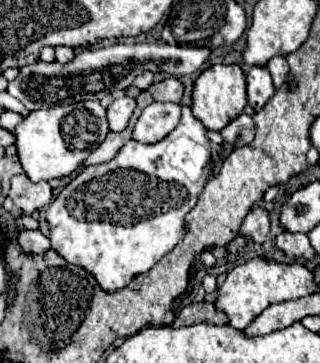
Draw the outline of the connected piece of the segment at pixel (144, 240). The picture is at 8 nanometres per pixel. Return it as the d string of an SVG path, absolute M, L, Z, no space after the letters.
M182 106L182 120L180 120L180 124L178 124L164 140L160 140L160 142L156 142L156 144L140 144L140 142L136 142L136 140L128 140L128 142L120 148L120 152L116 154L114 160L110 160L110 162L106 162L106 164L100 164L100 166L88 166L88 168L84 168L84 170L54 198L54 202L50 204L50 208L48 208L48 212L46 212L46 220L48 220L48 224L50 224L52 248L54 248L62 258L66 258L70 264L78 264L78 266L86 268L88 272L92 272L94 278L96 278L96 282L98 282L106 292L116 292L118 288L124 288L136 274L148 272L166 252L170 252L170 250L178 244L178 240L180 240L180 238L184 236L184 232L186 232L186 228L184 228L184 216L196 206L198 196L200 196L200 192L202 192L202 188L204 188L204 184L206 184L206 178L208 178L210 170L212 170L212 164L210 164L210 140L206 138L206 128L204 128L204 124L202 124L198 118L192 116L192 108L190 108L190 106Z

